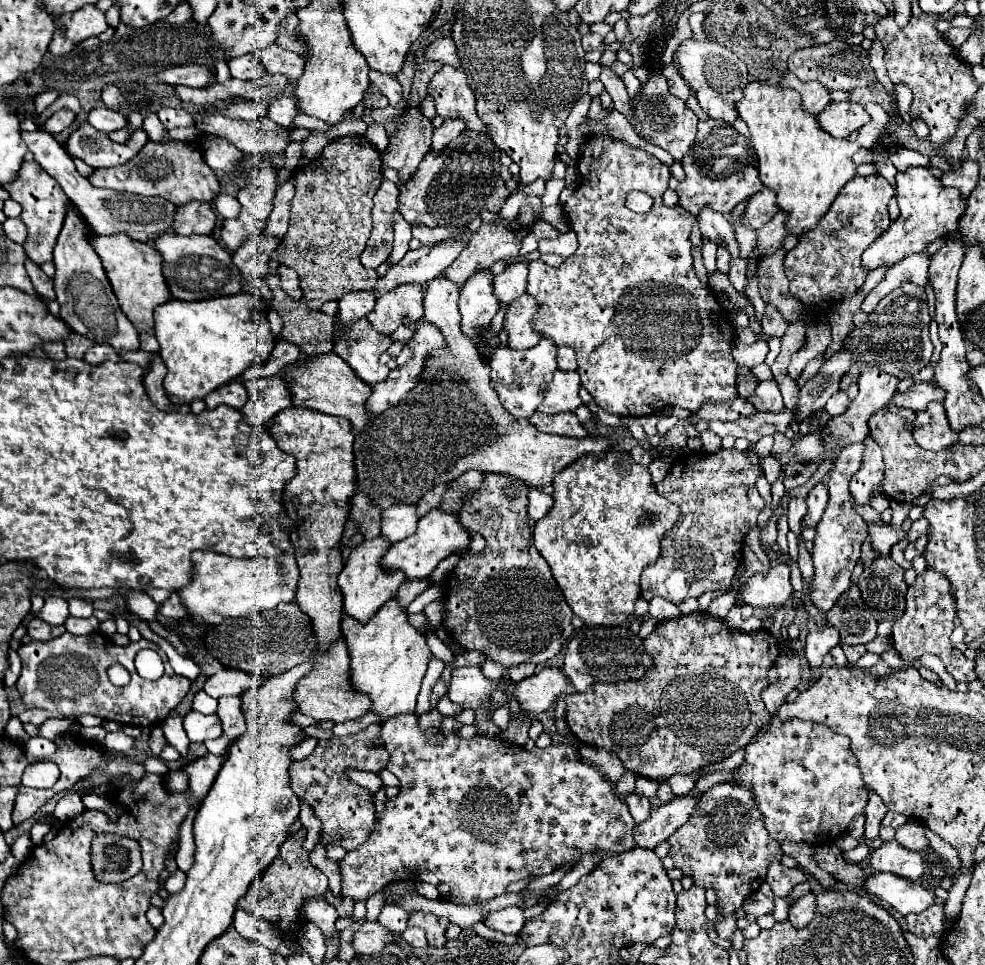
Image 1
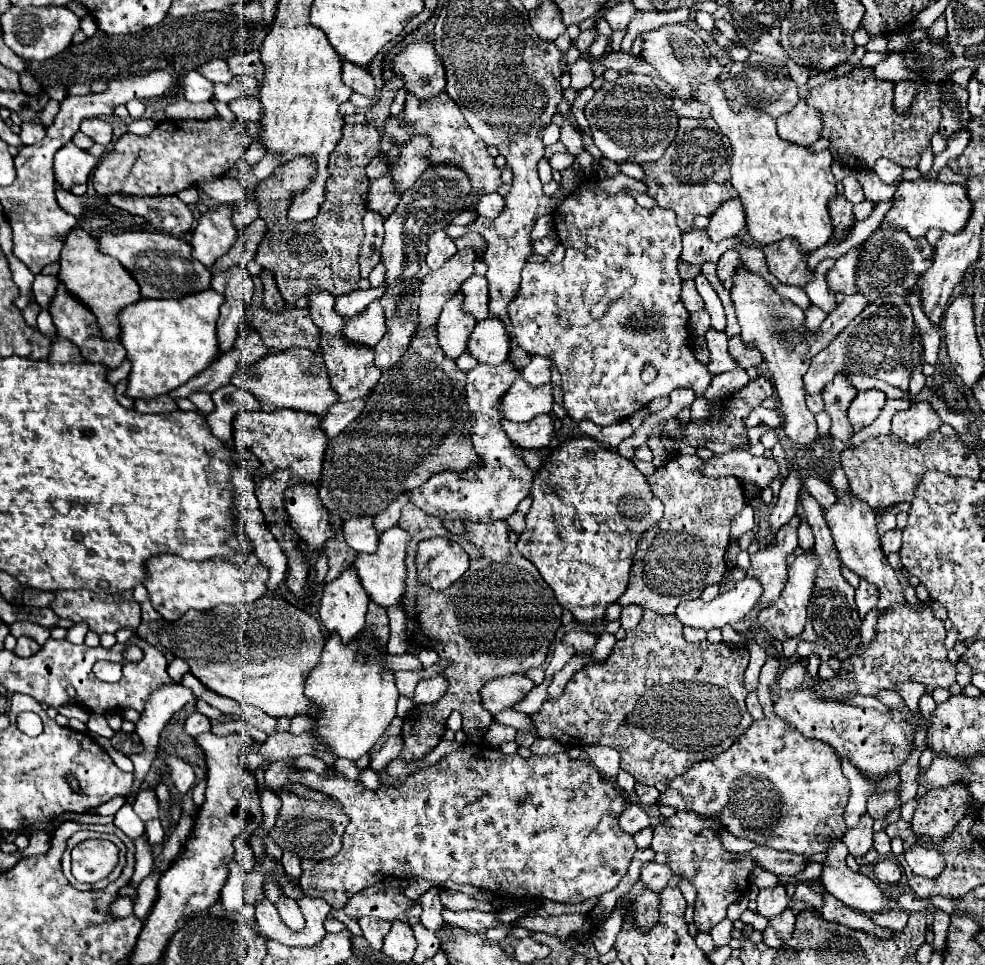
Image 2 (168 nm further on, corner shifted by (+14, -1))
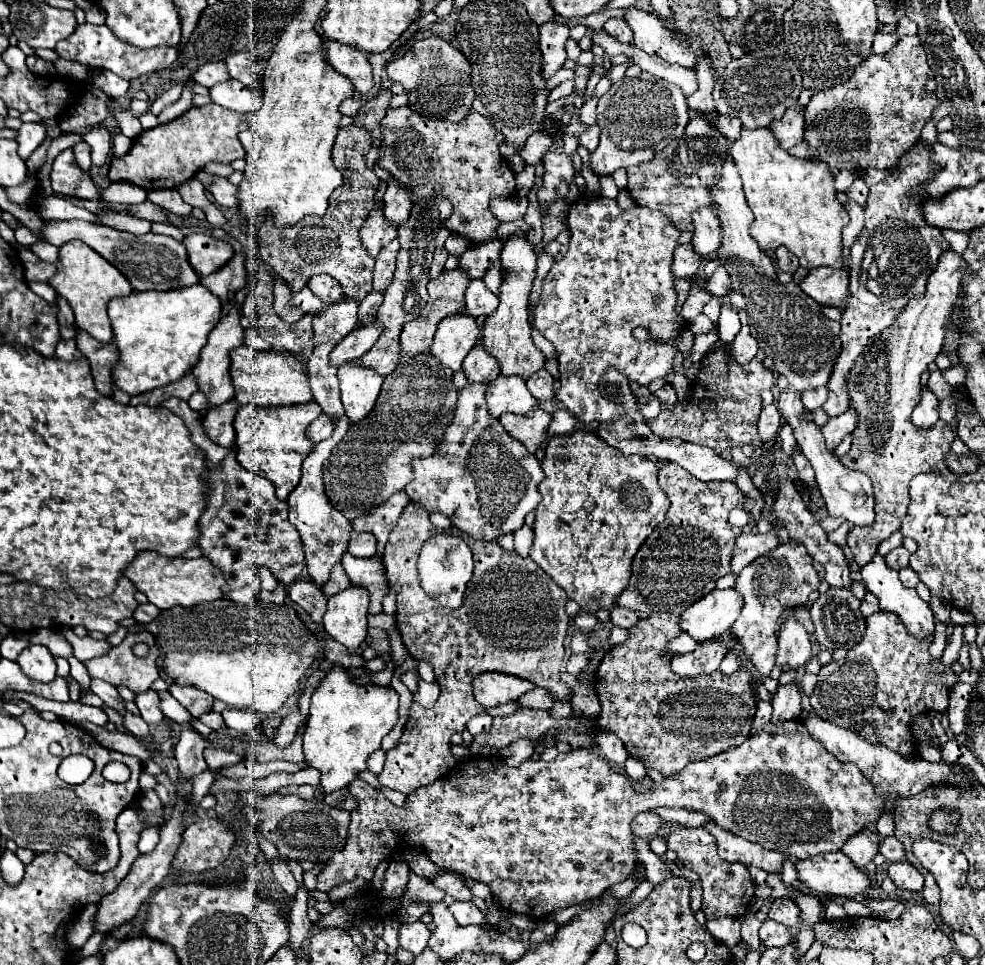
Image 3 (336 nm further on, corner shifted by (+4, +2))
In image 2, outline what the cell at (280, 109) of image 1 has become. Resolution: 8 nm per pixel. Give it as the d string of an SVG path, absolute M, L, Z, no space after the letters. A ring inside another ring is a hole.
M244 96L238 98L234 102L230 102L230 108L234 110L234 114L242 120L252 120L252 122L260 122L264 118L264 108L260 104L258 98L254 96Z

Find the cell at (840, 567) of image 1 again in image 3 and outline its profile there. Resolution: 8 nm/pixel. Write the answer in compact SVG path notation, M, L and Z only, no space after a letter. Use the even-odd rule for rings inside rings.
M794 611L788 613L786 621L780 627L778 635L778 651L776 651L776 665L780 671L800 669L812 659L812 643L806 629L796 621Z

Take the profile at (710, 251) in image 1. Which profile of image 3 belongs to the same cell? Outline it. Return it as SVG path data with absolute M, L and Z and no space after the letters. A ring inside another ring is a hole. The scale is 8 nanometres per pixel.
M722 307L720 311L720 319L718 319L718 325L720 325L720 339L724 343L732 343L736 333L740 331L740 319L738 319L738 313L730 307Z

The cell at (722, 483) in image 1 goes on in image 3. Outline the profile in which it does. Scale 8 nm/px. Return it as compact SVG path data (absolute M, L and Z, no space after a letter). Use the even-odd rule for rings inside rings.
M668 463L658 469L658 485L670 499L668 513L664 521L654 529L654 533L642 543L632 561L632 575L626 591L616 599L618 607L626 607L638 615L638 619L648 619L648 615L666 611L680 615L694 601L702 599L706 593L714 591L716 579L730 573L730 553L734 551L736 535L728 523L728 513L734 507L744 505L748 499L732 481L710 481L702 483L694 475L686 473L682 467Z

